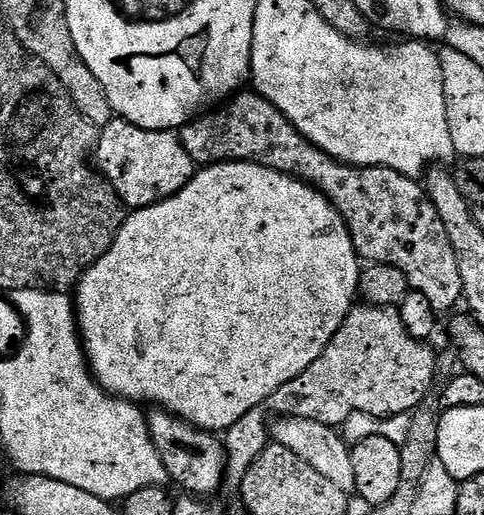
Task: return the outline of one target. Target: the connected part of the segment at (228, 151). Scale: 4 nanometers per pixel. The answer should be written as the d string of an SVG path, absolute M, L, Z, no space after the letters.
M252 89L197 115L179 128L178 134L192 160L201 168L214 163L257 163L316 187L342 213L356 253L365 264L381 263L402 269L409 288L428 298L437 313L451 312L451 307L461 302L464 290L454 245L446 237L446 225L442 225L438 209L434 209L427 191L417 180L389 167L352 167L340 163L318 149L273 103Z

